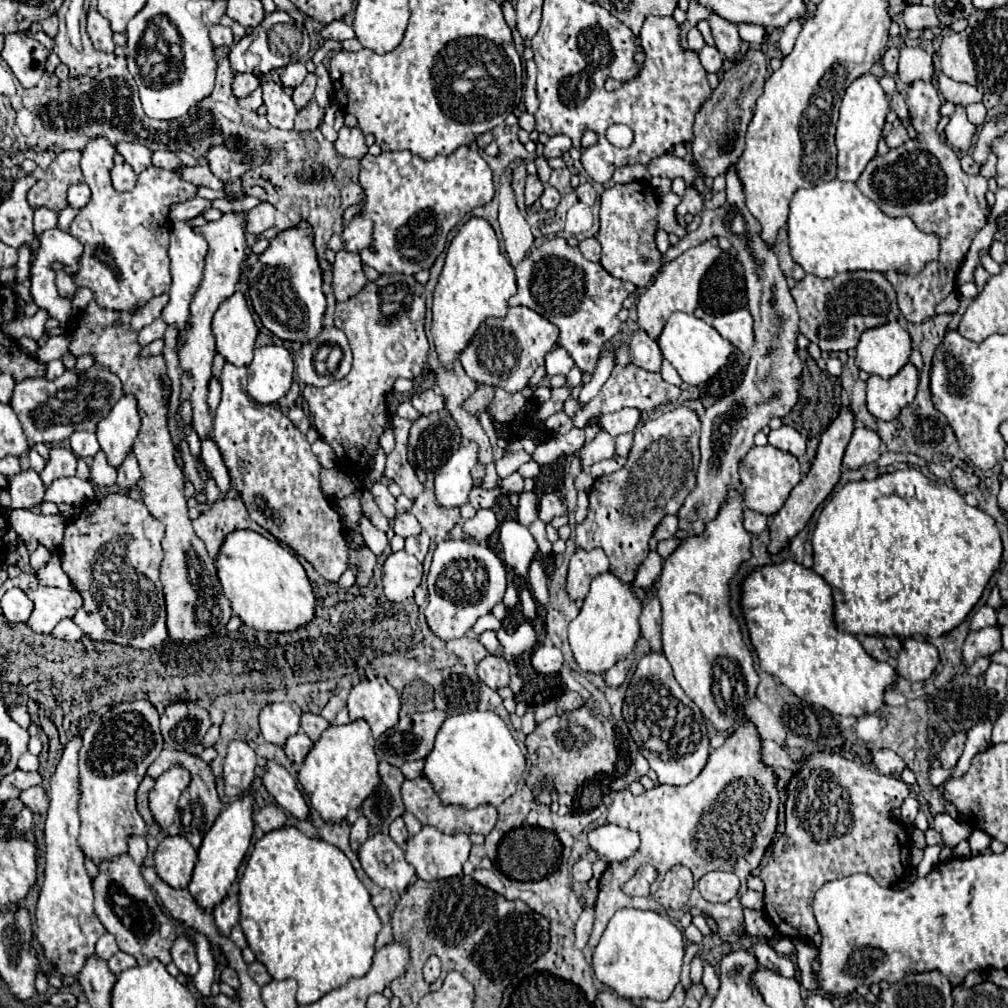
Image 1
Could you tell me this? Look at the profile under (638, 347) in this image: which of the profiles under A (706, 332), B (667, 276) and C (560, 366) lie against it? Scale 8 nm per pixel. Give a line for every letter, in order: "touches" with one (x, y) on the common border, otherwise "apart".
A: touches (660, 350)
B: touches (647, 335)
C: apart

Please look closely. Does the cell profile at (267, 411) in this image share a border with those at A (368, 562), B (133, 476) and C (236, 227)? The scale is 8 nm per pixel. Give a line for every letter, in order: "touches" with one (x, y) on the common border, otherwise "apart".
A: touches (348, 557)
B: apart
C: touches (212, 426)

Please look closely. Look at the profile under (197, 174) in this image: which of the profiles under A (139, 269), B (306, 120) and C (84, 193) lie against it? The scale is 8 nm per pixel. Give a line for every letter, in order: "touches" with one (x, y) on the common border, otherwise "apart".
A: touches (186, 180)
B: apart
C: apart

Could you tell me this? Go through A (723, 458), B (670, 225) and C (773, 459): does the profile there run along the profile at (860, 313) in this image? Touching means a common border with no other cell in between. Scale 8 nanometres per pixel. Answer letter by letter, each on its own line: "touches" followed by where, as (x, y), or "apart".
A: touches (796, 309)
B: apart
C: apart

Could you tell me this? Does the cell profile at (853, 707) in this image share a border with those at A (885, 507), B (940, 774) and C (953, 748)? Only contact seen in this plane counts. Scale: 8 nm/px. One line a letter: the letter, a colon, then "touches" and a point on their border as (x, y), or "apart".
A: touches (833, 604)
B: apart
C: apart

